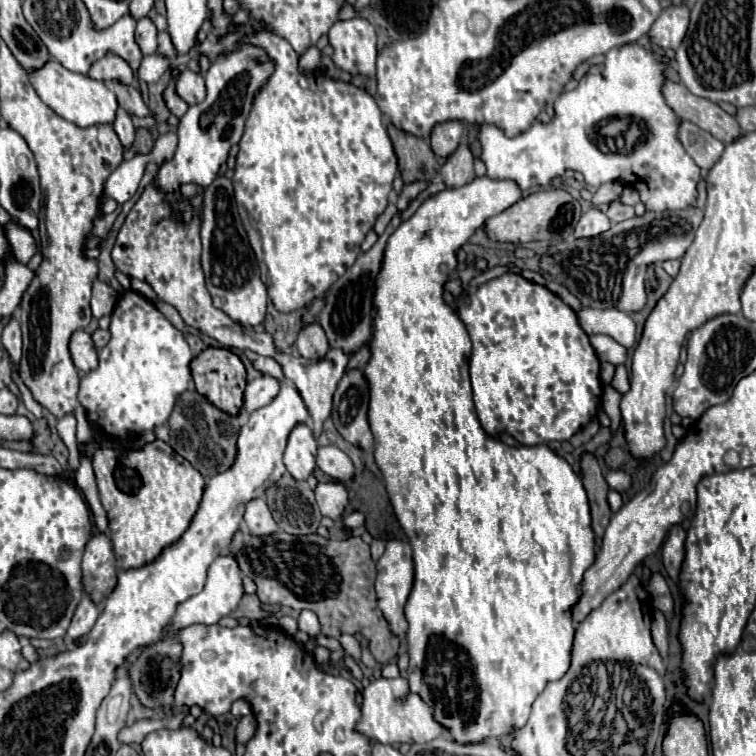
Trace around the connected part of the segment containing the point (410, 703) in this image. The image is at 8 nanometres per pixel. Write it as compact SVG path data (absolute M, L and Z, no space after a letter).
M375 679L369 687L363 689L363 707L361 721L357 729L365 733L369 739L379 743L425 743L437 739L447 729L435 721L433 707L427 705L417 693L409 689L407 679Z

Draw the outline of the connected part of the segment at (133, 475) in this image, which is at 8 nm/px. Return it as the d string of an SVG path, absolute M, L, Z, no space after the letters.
M155 439L153 443L145 443L143 447L131 451L131 453L117 453L115 449L97 449L93 453L93 471L101 495L101 503L109 515L109 539L113 543L117 569L133 569L143 567L159 557L159 553L175 543L185 529L189 527L201 495L205 481L189 461L185 461L177 451L173 451L165 441Z

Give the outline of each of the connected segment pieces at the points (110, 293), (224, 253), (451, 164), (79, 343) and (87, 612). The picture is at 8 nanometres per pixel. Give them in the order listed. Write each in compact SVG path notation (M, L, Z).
M95 281L93 283L93 297L91 297L91 309L93 309L93 317L103 317L103 315L111 315L115 303L117 303L117 291L103 283L103 281Z
M219 175L209 187L205 187L201 241L203 241L201 263L205 271L205 285L211 293L213 305L221 309L223 313L227 313L241 327L261 325L265 319L265 309L267 309L267 299L269 299L267 287L263 285L259 277L259 265L249 247L247 233L237 213L233 185L223 175Z
M463 141L457 151L445 161L445 165L441 167L439 173L441 181L447 187L461 187L469 181L475 179L475 171L473 171L473 153L469 149L469 145Z
M83 329L73 333L69 341L69 351L73 357L73 363L81 371L91 371L97 367L97 351L91 341L91 335L87 335Z
M85 595L81 599L81 603L77 605L77 609L75 609L73 621L71 621L69 629L67 629L67 637L77 645L83 639L83 635L87 635L89 629L93 629L97 617L99 617L99 607L93 605L91 599Z

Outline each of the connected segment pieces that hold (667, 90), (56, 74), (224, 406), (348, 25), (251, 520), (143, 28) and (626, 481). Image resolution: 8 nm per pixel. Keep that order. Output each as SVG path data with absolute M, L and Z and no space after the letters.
M665 79L663 97L667 105L681 119L695 123L697 127L709 131L713 137L717 137L723 143L731 143L735 137L741 135L741 129L735 117L725 113L717 103L689 93L689 89L685 89L685 85L681 83L673 83Z
M49 59L41 69L33 69L33 73L29 73L29 81L37 91L37 95L43 99L43 103L47 103L57 115L79 127L113 123L115 119L115 111L117 111L115 93L103 81L93 81L89 75L73 73L65 69L61 63L57 63L55 59Z
M207 347L191 361L191 375L195 381L197 393L207 397L215 407L229 415L237 415L243 407L243 391L245 391L245 367L241 359L231 349Z
M363 17L337 21L329 29L333 61L339 69L351 75L375 77L375 59L377 59L375 41L377 41L375 27Z
M253 499L247 503L247 511L245 511L245 523L251 535L273 535L279 533L277 523L273 521L273 515L269 513L269 507L265 503L265 499Z
M143 17L137 21L135 41L143 55L153 55L157 51L157 29L149 17Z
M609 471L605 475L605 481L607 481L609 489L615 489L619 493L623 493L631 485L631 477L627 473L623 473L623 471Z

